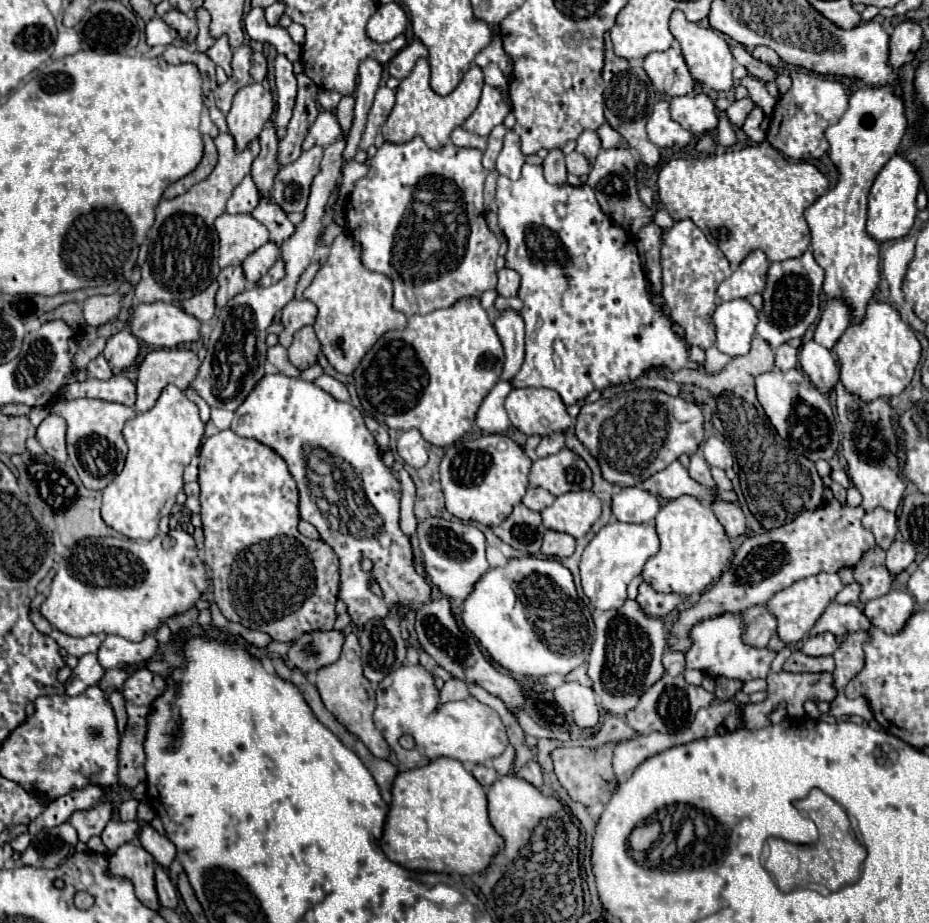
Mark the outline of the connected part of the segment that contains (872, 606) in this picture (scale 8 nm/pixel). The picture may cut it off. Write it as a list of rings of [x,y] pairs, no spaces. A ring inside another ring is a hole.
[[[894,589],[864,605],[864,615],[872,621],[872,625],[880,627],[886,633],[898,633],[904,627],[906,619],[912,615],[912,611],[912,595],[900,589]]]

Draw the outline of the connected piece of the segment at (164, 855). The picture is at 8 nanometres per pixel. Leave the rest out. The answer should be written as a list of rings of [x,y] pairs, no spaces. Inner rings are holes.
[[[150,825],[142,827],[142,833],[140,833],[140,843],[142,847],[154,855],[154,859],[164,867],[168,869],[172,865],[172,861],[176,859],[176,847],[172,845],[172,841],[168,841],[168,837],[160,835],[158,831],[154,831]]]

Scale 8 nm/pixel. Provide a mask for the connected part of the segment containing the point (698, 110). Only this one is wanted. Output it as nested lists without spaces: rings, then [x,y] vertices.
[[[706,93],[674,97],[670,101],[670,113],[674,121],[678,121],[684,129],[696,135],[706,135],[708,131],[714,131],[718,127],[714,101]]]

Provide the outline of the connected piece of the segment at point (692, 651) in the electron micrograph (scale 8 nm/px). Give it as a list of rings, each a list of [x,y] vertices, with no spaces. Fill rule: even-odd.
[[[722,613],[720,617],[696,623],[688,631],[692,645],[684,653],[686,669],[696,669],[696,671],[708,673],[712,677],[728,677],[728,679],[740,679],[740,681],[766,677],[770,673],[770,663],[776,657],[776,651],[772,651],[770,647],[752,649],[752,645],[744,645],[742,635],[744,635],[742,613]]]

